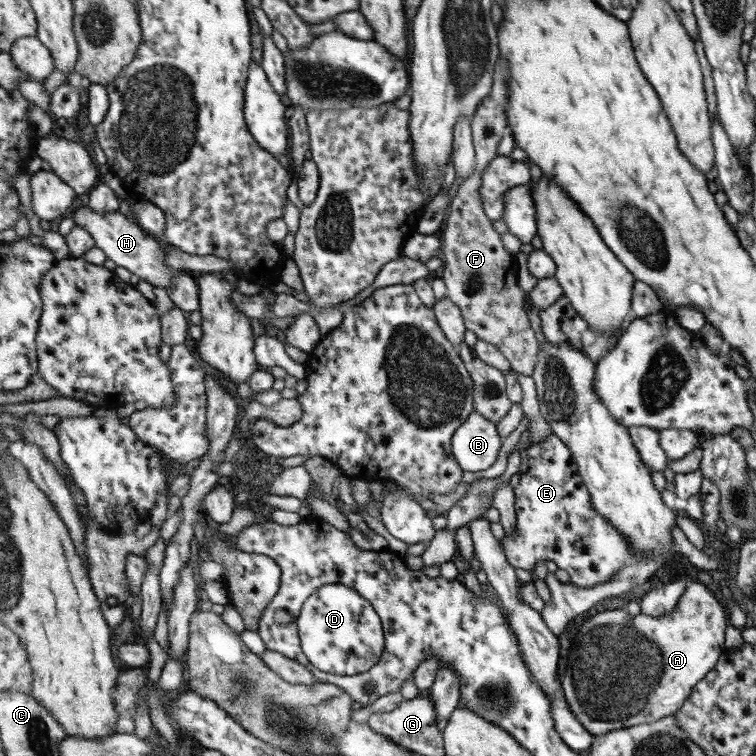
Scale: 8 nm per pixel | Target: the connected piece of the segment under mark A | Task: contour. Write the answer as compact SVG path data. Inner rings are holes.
M692 578L669 615L653 617L641 612L633 617L613 610L583 621L562 681L567 702L577 720L595 736L602 736L620 728L653 724L675 714L692 696L697 682L721 659L723 628L727 626L725 612L727 608L723 608L703 584Z

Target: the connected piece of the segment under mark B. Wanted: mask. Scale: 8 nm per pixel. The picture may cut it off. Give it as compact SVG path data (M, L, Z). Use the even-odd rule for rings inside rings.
M475 410L453 435L453 454L465 472L483 472L497 462L503 441L496 423Z

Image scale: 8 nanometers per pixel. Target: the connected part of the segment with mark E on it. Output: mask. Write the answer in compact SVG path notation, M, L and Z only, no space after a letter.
M555 433L548 438L545 442L539 442L537 444L531 444L522 451L522 465L520 468L521 480L519 485L514 489L516 492L516 507L517 507L517 524L514 533L505 532L504 540L501 540L501 546L505 549L505 555L509 560L509 563L515 567L515 569L524 569L528 572L533 571L533 568L537 566L537 562L553 561L558 569L565 570L571 576L571 583L575 586L581 586L581 588L593 588L597 584L605 584L605 582L611 582L614 576L619 574L619 571L623 566L629 566L638 560L637 553L633 549L633 545L627 541L626 536L622 532L618 531L601 513L593 506L592 496L590 495L587 485L584 483L584 478L578 468L578 464L574 459L571 449L565 441L560 439Z

